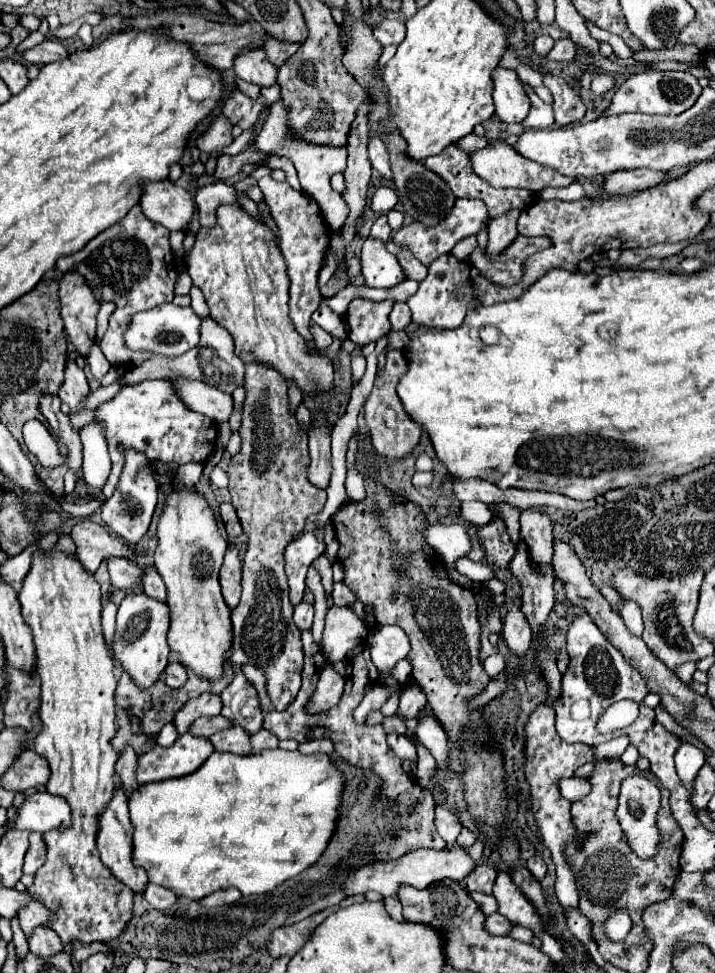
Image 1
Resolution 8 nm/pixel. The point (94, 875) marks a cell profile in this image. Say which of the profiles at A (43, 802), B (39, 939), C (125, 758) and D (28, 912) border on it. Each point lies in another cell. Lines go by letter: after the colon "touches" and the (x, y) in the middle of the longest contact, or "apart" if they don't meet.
A: touches (70, 810)
B: touches (56, 932)
C: touches (115, 764)
D: touches (50, 910)

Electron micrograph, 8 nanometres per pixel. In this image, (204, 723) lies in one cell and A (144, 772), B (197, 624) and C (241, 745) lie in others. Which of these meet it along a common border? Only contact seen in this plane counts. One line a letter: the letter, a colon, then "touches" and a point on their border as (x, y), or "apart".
A: touches (198, 735)
B: apart
C: touches (221, 730)

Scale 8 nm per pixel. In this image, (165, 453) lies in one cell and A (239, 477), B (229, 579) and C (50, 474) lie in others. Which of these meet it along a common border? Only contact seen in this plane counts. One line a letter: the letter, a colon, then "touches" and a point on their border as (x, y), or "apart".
A: apart
B: apart
C: apart

